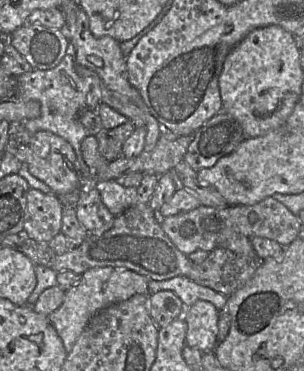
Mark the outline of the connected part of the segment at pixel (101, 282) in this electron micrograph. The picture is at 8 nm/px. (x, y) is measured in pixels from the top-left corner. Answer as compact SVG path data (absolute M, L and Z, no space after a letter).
M95 267L82 274L81 280L65 292L61 306L48 315L48 319L61 338L69 354L91 318L100 310L128 300L136 294L149 293L149 278L122 267Z

